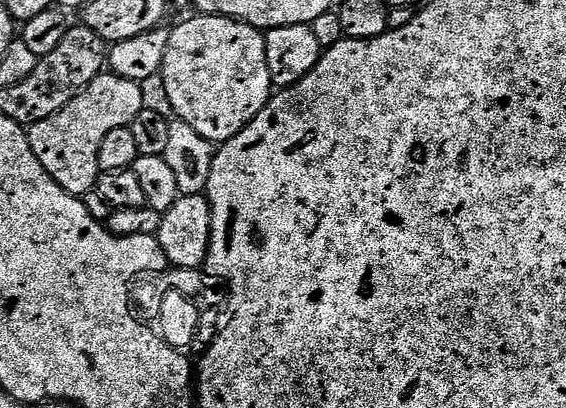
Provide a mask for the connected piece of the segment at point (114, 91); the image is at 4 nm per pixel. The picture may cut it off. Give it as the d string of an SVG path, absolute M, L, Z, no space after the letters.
M103 71L68 107L56 111L48 119L40 119L40 123L29 126L30 146L40 159L44 171L64 187L73 197L85 198L86 192L93 190L98 183L98 152L100 142L108 131L124 129L142 111L141 87L139 82L118 77L111 71Z

